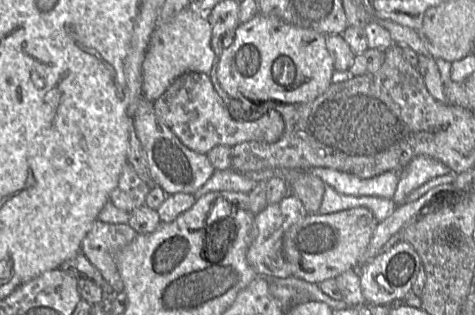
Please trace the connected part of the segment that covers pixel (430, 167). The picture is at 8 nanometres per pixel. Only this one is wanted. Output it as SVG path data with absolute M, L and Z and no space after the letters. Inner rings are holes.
M416 156L406 167L399 171L399 182L392 200L396 206L403 205L413 190L430 179L450 172L450 168L432 157Z

